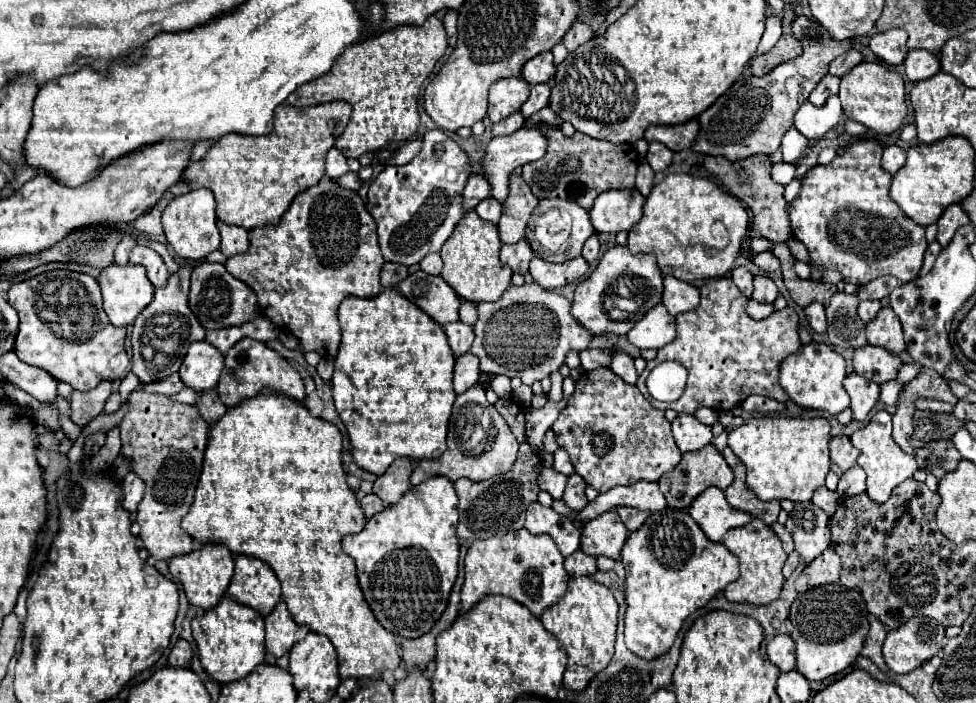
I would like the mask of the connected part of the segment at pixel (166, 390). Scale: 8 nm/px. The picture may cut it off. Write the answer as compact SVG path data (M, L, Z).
M171 374L167 378L163 378L163 382L149 382L149 384L141 384L139 388L141 390L151 390L151 394L165 394L165 396L171 396L171 394L177 394L185 384L181 382L179 374Z

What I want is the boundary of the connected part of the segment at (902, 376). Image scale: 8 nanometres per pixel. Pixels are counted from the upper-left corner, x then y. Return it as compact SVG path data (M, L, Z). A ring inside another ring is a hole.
M903 364L903 366L899 368L899 376L895 378L895 382L909 382L909 380L913 380L913 378L917 376L919 368L921 368L921 366L917 366L917 364Z

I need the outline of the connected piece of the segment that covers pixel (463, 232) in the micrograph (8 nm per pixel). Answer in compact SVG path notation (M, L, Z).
M469 210L459 226L455 226L451 238L443 244L443 250L439 252L445 266L443 266L443 280L453 286L453 290L463 298L471 302L489 302L489 300L499 300L501 294L507 290L511 284L511 268L505 266L499 260L499 250L501 250L501 238L497 232L497 226L481 220L473 210Z

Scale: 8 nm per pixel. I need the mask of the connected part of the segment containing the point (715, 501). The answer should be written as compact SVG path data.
M709 486L703 494L699 494L691 502L689 514L701 526L705 536L713 542L721 542L723 534L729 528L745 526L753 520L751 514L731 508L725 500L723 490L717 486Z

